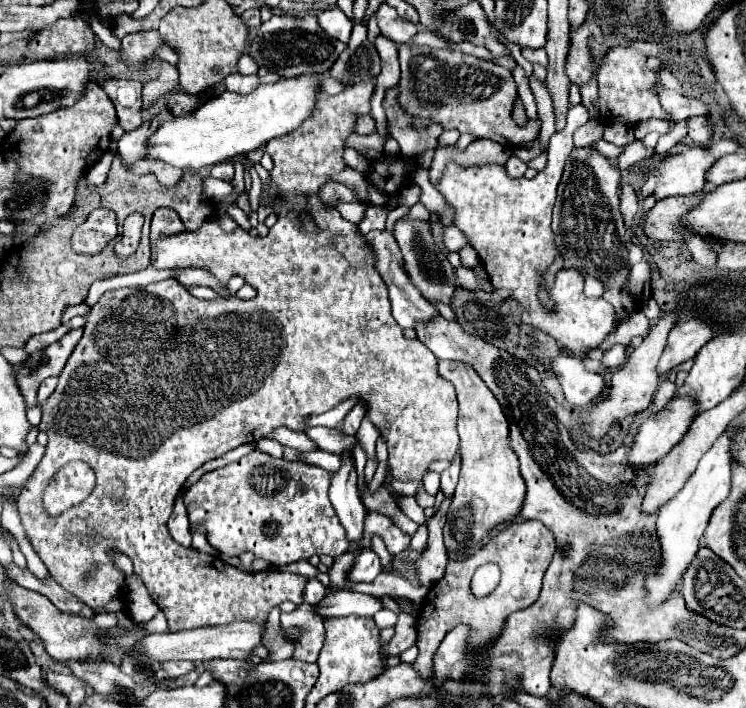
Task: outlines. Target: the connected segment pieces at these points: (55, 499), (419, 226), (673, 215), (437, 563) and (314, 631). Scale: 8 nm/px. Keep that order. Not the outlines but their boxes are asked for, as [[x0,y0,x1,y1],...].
[[44,461,94,515],[394,219,458,303],[644,193,702,241],[416,501,450,587],[280,603,324,663]]

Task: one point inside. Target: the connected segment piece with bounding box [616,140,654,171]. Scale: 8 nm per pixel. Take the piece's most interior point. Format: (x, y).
(635, 152)

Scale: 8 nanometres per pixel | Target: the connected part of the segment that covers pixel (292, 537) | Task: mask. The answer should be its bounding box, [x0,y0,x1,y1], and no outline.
[184,449,412,565]

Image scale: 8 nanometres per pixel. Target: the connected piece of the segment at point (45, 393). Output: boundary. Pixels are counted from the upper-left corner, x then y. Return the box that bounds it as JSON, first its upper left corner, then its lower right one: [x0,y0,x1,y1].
[38,377,56,403]

